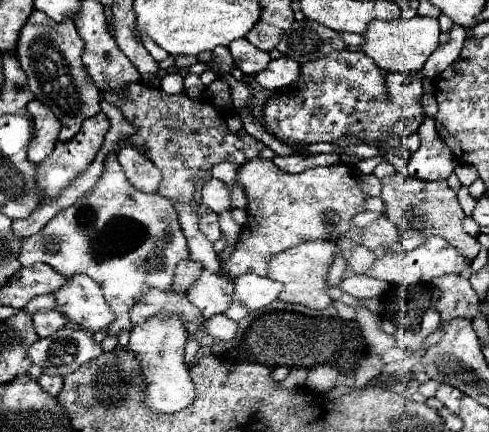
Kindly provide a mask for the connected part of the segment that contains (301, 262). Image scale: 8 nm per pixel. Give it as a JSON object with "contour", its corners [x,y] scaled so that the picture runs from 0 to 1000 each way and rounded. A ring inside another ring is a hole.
{"contour":[[[646,553],[646,558],[613,563],[597,576],[585,576],[577,586],[560,590],[548,604],[548,641],[581,655],[573,692],[585,701],[626,706],[634,715],[667,715],[679,701],[679,692],[663,678],[663,655],[667,655],[675,609],[683,604],[687,586],[691,586],[691,572],[683,563],[663,558],[663,553]]]}

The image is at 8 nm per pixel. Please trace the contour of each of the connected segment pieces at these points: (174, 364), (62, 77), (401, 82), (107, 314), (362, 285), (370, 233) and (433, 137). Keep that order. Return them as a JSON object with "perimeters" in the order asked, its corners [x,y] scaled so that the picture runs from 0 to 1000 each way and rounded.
{"perimeters":[[[[319,729],[319,734],[307,734],[303,743],[294,748],[282,748],[266,762],[266,808],[282,822],[290,822],[290,836],[299,840],[294,850],[294,873],[299,873],[299,905],[294,905],[294,928],[299,938],[311,947],[311,951],[323,951],[323,956],[360,956],[360,951],[372,951],[376,942],[384,942],[393,928],[397,928],[397,887],[393,877],[384,873],[384,854],[376,845],[376,799],[380,799],[380,785],[384,785],[384,766],[376,762],[372,752],[372,738],[368,729]]],[[[70,21],[41,72],[33,127],[49,169],[57,174],[61,211],[82,238],[98,243],[127,285],[119,326],[147,322],[164,303],[172,275],[204,262],[209,215],[168,150],[168,90],[143,44],[110,53],[94,39],[94,30]]],[[[789,169],[789,206],[806,238],[830,262],[826,275],[863,266],[863,174],[855,169]]],[[[147,637],[106,688],[119,715],[172,762],[196,766],[233,743],[233,725],[221,715],[209,669],[180,637]]],[[[716,637],[708,646],[695,650],[695,669],[728,692],[757,692],[757,688],[773,688],[793,669],[798,655],[789,650],[773,650],[748,637]]],[[[777,498],[765,521],[744,525],[740,544],[744,544],[744,567],[753,576],[769,576],[777,567],[798,567],[818,553],[814,530],[802,521],[802,512],[789,498]]],[[[871,275],[859,299],[859,345],[843,354],[838,363],[838,405],[863,419],[896,419],[912,414],[937,373],[928,368],[928,354],[904,322],[896,322],[896,308],[888,299],[888,280]]]]}

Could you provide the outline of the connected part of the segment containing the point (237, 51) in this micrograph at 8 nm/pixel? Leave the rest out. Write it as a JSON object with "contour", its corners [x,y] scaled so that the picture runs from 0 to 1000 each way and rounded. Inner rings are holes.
{"contour":[[[483,90],[479,100],[466,104],[479,141],[483,141],[483,155],[499,169],[499,174],[519,174],[528,164],[536,164],[548,141],[552,141],[552,127],[544,118],[528,118],[511,95],[503,90]]]}

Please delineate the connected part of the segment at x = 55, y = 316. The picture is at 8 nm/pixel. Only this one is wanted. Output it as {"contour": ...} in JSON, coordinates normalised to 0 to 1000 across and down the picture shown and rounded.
{"contour":[[[82,715],[70,725],[70,762],[78,780],[102,780],[110,766],[135,752],[135,734],[110,715]]]}

